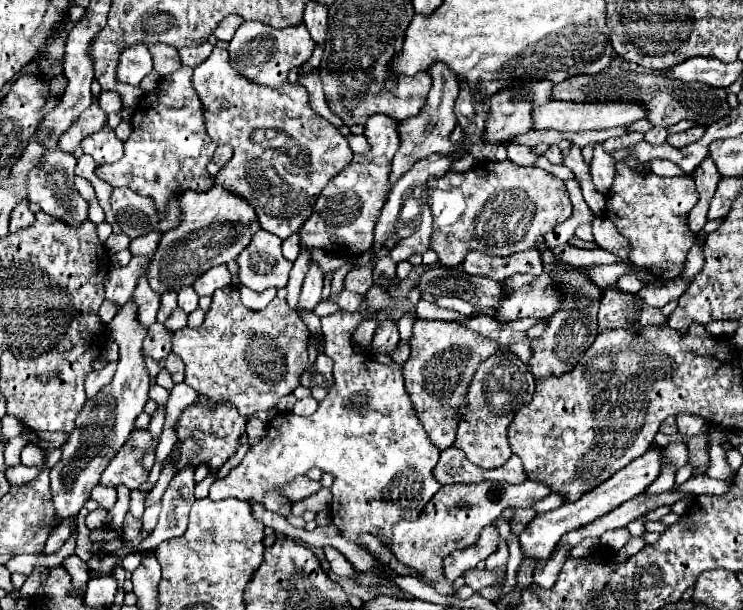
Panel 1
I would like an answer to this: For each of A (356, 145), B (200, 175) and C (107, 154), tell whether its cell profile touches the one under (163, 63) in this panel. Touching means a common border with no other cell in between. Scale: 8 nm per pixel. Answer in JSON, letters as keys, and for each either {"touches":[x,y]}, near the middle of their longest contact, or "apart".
{"A":"apart","B":{"touches":[172,72]},"C":"apart"}

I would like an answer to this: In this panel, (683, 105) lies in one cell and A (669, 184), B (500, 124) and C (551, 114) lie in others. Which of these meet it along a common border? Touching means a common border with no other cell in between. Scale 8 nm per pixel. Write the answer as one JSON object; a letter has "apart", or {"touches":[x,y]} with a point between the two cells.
{"A":"apart","B":{"touches":[551,92]},"C":{"touches":[606,101]}}

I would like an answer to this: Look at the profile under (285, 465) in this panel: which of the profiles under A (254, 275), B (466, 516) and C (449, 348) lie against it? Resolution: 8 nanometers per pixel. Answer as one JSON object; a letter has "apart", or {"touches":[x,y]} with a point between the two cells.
{"A":"apart","B":{"touches":[413,519]},"C":{"touches":[416,414]}}

